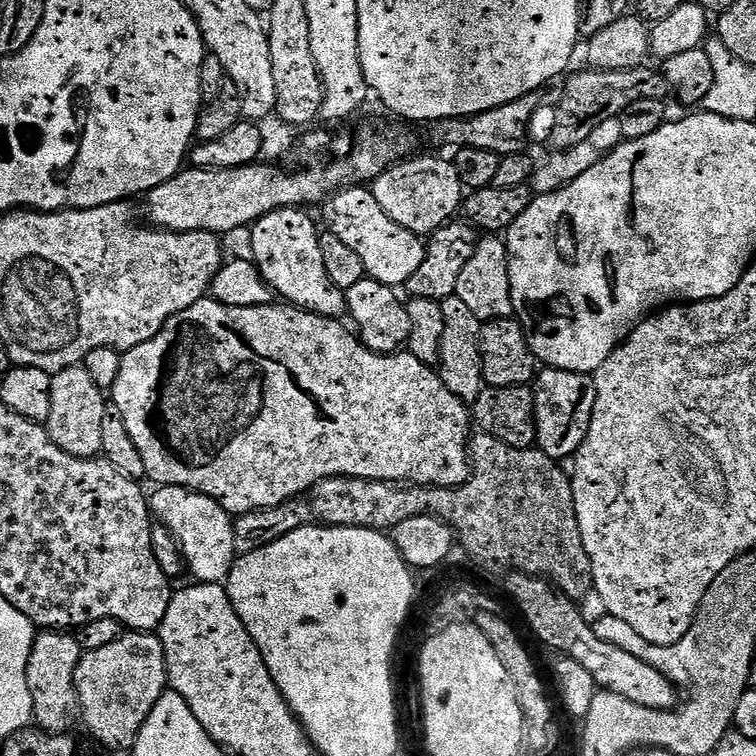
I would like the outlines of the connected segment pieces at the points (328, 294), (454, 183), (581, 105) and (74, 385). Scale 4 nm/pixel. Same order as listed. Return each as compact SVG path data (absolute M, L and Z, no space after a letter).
M276 208L261 220L251 225L253 236L252 263L260 276L281 301L305 312L316 312L320 316L340 318L348 311L345 289L330 282L326 266L322 263L321 229L307 216L307 211L295 208Z
M413 155L409 159L389 166L378 179L371 181L370 190L374 198L378 198L378 206L382 206L382 210L386 210L387 216L394 218L398 226L406 226L406 230L410 230L416 236L427 238L449 223L455 217L452 216L455 212L461 211L466 189L464 183L458 178L458 170L451 159L443 160L440 156L420 155Z
M648 67L606 70L605 72L587 70L588 72L574 73L573 71L563 81L565 82L564 93L560 96L560 109L556 112L556 125L552 128L552 140L556 143L555 147L561 149L578 146L590 138L598 122L606 122L606 118L620 117L626 110L626 106L634 106L634 102L642 102L642 98L667 101L670 89L663 71L659 67Z
M82 366L64 368L52 376L50 414L46 427L54 446L74 458L91 460L102 453L102 418L106 403L105 389L99 388Z

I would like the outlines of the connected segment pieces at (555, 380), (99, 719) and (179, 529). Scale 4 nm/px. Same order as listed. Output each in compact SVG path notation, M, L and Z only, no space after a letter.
M545 367L535 377L534 406L536 407L536 442L535 447L547 454L551 460L564 462L564 459L575 457L576 451L582 446L586 434L590 430L590 422L594 414L594 402L596 401L596 381L591 375L570 370L558 370Z
M128 630L108 646L84 652L74 670L74 686L80 703L79 719L82 724L84 720L89 734L102 747L109 748L112 752L127 753L134 746L142 730L142 722L150 718L150 710L154 710L154 702L158 702L158 698L162 698L162 694L169 687L166 654L159 635Z
M166 484L155 491L150 496L150 507L155 519L172 533L179 544L187 571L192 571L191 579L201 584L227 581L238 556L233 517L229 516L225 508L218 506L214 498L201 492L191 492L189 488L180 488L177 484Z

